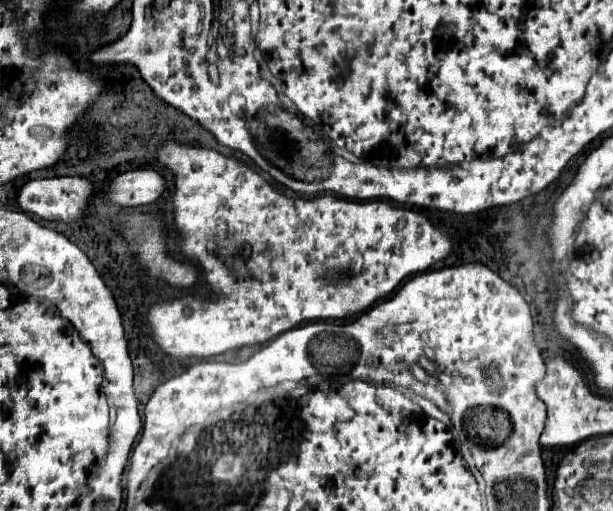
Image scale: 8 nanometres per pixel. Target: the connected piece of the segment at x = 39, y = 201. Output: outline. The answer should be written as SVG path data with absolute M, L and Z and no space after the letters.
M61 176L61 178L43 178L43 180L31 180L19 190L19 206L23 212L35 214L43 220L63 220L73 222L83 216L83 208L87 204L87 198L91 196L93 188L85 178L79 176Z

